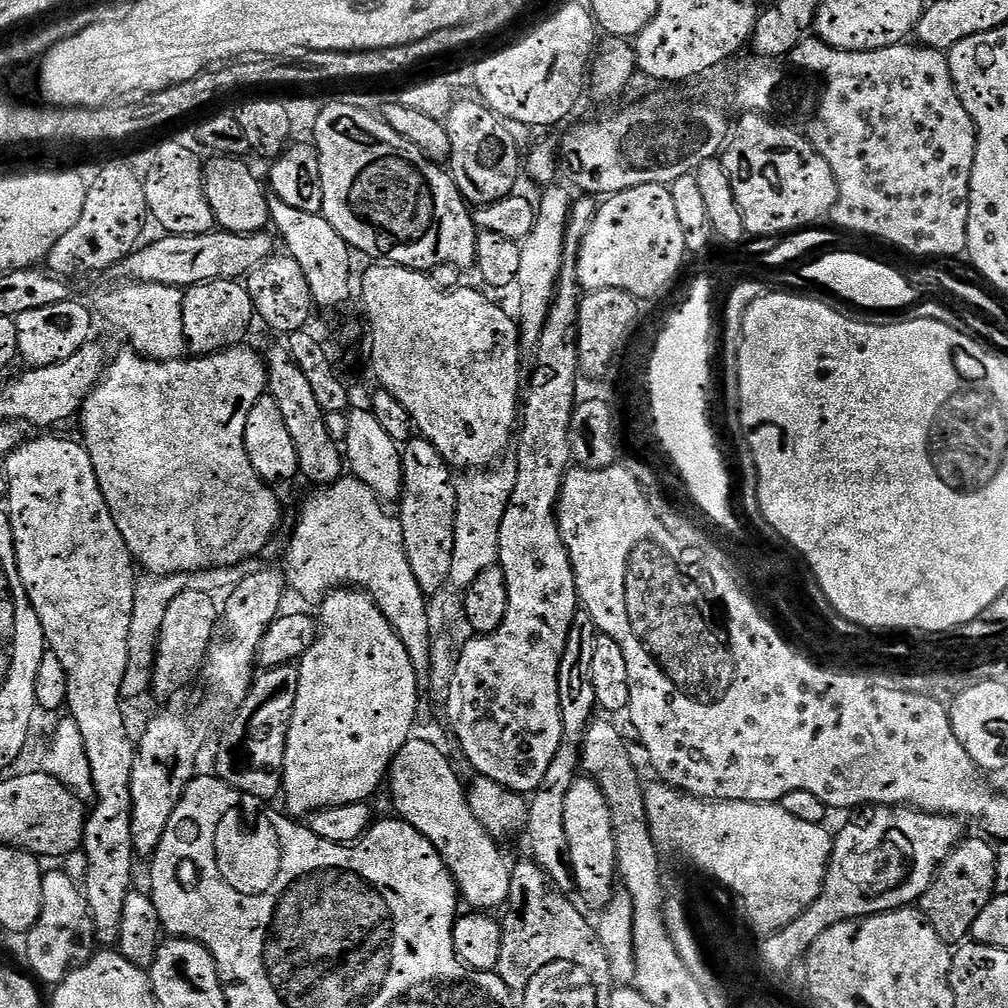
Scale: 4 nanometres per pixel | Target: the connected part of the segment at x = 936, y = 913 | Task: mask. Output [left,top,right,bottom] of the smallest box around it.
[918,839,996,946]

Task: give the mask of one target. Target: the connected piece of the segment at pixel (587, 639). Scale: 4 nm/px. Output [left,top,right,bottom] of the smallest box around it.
[526,611,599,894]

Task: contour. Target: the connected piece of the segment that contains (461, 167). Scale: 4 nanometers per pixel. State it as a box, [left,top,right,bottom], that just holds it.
[446,98,522,205]

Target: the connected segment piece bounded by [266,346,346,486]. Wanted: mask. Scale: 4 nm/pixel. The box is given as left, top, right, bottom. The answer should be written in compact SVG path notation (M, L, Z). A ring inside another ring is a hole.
M287 347L272 348L266 352L268 365L267 395L278 402L278 411L286 421L286 430L290 430L290 438L294 438L294 450L298 450L299 475L305 476L316 486L327 486L339 480L346 472L346 457L341 445L330 438L330 430L326 430L324 417L326 413L314 398L314 390L310 386L306 374L298 370L298 362L288 353Z

